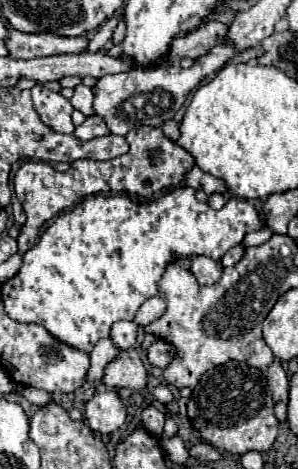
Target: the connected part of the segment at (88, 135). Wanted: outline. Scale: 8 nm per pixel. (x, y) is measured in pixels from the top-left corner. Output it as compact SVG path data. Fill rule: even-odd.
M98 114L88 116L86 122L74 130L74 136L80 138L80 140L92 140L92 138L98 138L98 136L108 136L108 134L110 134L110 130L106 126L106 120Z

